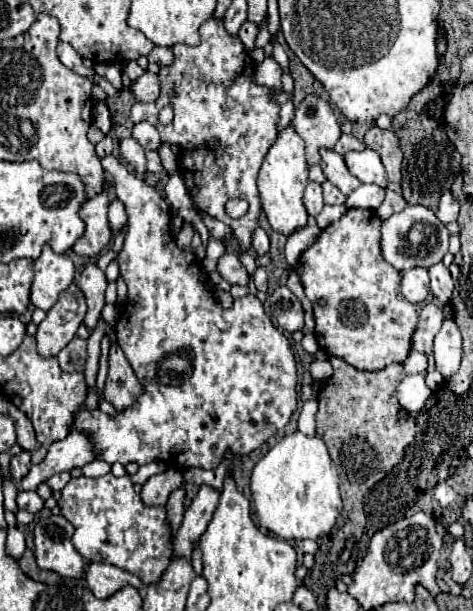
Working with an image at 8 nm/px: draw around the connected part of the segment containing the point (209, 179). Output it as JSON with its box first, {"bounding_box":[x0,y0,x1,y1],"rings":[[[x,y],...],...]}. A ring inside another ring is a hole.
{"bounding_box":[131,16,281,250],"rings":[[[211,16],[203,26],[199,28],[201,44],[199,46],[187,46],[187,44],[175,44],[173,50],[173,64],[159,66],[159,80],[161,80],[161,92],[155,102],[137,102],[131,106],[131,122],[137,124],[141,120],[151,122],[161,136],[161,142],[177,144],[181,148],[179,152],[179,174],[185,178],[185,186],[189,196],[193,198],[193,206],[199,214],[209,214],[233,228],[235,240],[239,244],[239,250],[251,248],[251,238],[255,228],[259,226],[259,214],[261,214],[261,202],[257,194],[257,172],[263,164],[263,158],[269,150],[269,146],[277,138],[277,122],[279,122],[279,104],[275,102],[275,94],[281,90],[273,90],[267,86],[259,86],[255,82],[255,62],[245,52],[241,40],[237,34],[227,34],[223,20]],[[171,104],[173,106],[173,122],[161,124],[159,122],[159,110]],[[231,198],[243,198],[249,202],[249,212],[241,218],[229,218],[225,214],[225,204]]]}

